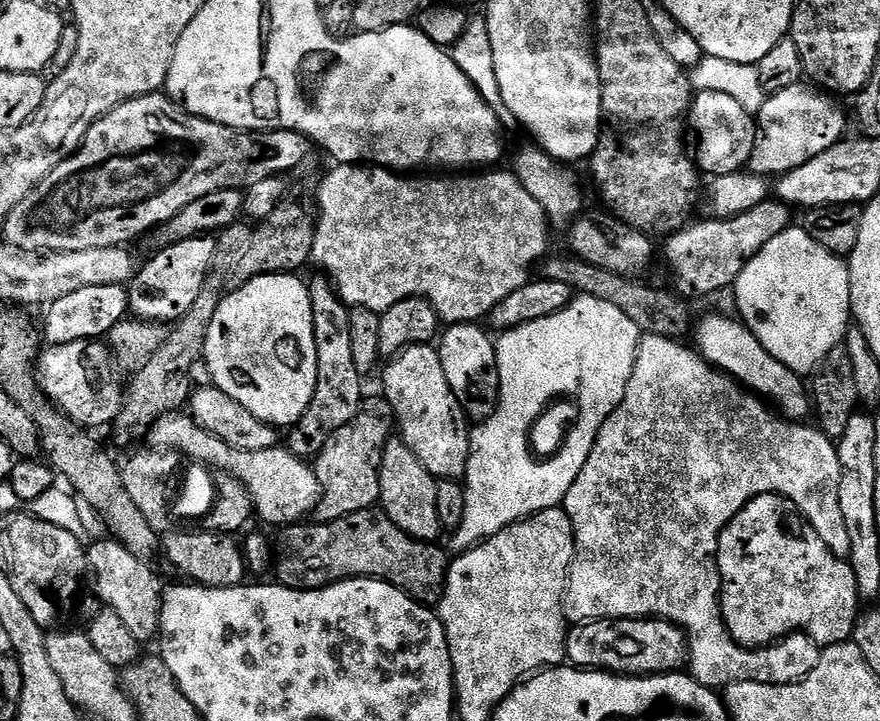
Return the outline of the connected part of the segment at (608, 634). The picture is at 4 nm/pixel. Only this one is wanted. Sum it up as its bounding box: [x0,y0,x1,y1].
[566,616,690,676]

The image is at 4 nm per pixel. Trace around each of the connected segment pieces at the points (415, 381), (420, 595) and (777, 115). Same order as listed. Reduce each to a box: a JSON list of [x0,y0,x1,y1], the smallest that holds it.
[[382,344,472,480],[274,507,449,605],[748,82,847,178]]

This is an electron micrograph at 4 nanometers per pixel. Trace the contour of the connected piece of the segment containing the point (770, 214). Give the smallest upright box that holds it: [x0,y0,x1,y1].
[662,198,793,298]

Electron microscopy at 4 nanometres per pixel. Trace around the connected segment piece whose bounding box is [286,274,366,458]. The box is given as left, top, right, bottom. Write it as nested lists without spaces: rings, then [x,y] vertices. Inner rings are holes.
[[[316,274],[313,280],[307,281],[310,294],[310,310],[314,314],[314,342],[318,350],[318,378],[314,398],[302,414],[297,424],[291,425],[289,436],[286,436],[288,451],[301,458],[315,458],[326,446],[330,434],[346,426],[360,412],[360,405],[366,393],[360,383],[362,377],[358,366],[354,366],[354,354],[350,339],[349,305],[345,304],[336,292],[329,277]]]

